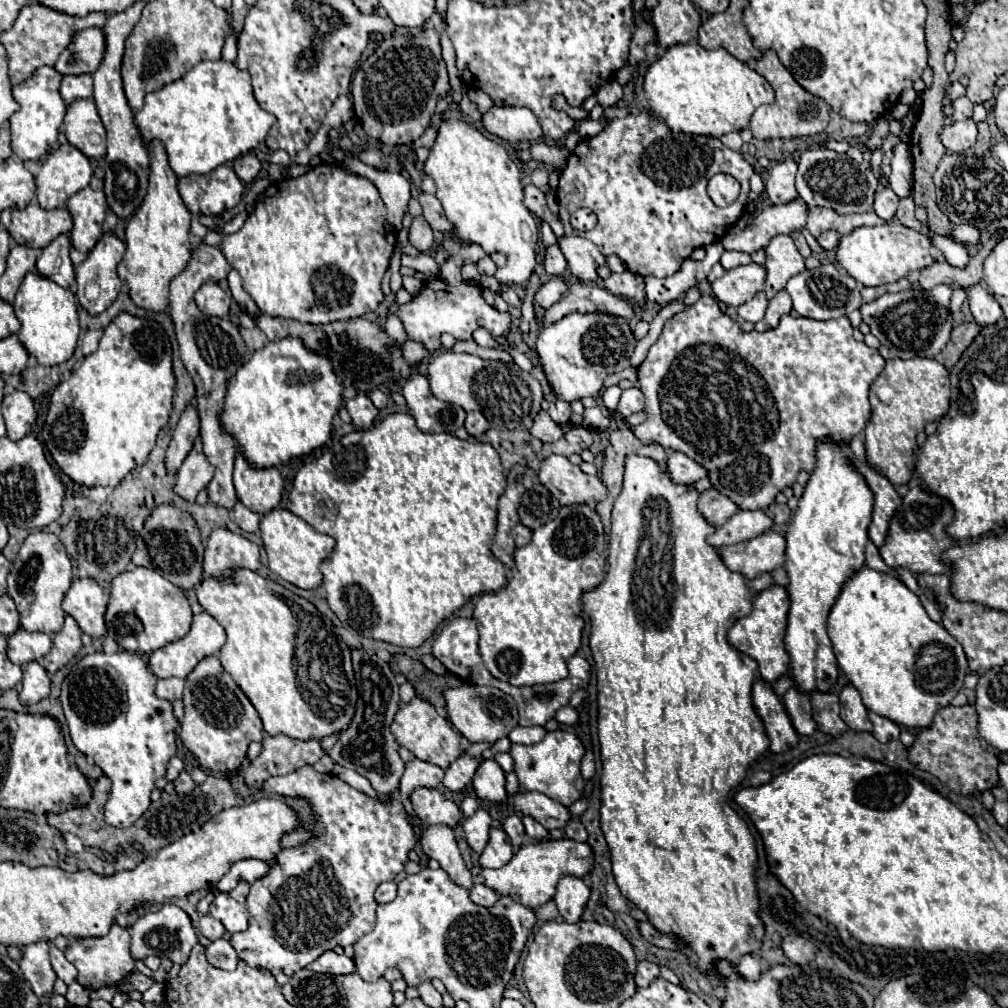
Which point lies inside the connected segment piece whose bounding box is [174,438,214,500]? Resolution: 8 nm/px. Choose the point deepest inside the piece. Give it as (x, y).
(195, 473)

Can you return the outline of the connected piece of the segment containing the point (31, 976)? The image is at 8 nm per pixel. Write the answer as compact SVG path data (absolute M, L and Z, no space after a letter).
M36 942L36 944L24 946L20 968L24 972L24 978L32 984L32 990L38 998L44 998L52 992L56 974L50 964L46 942Z

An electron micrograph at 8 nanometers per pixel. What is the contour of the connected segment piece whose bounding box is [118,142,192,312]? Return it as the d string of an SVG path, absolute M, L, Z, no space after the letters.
M152 142L150 154L150 186L142 206L128 220L126 226L126 254L118 264L118 276L128 284L128 294L138 308L150 312L166 312L168 286L190 260L190 210L178 194L178 178L168 166L168 156L160 142Z

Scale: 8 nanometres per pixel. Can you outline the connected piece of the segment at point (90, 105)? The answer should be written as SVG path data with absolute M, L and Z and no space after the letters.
M74 100L64 118L66 138L90 160L100 160L106 154L106 130L96 112L96 104L88 100Z

